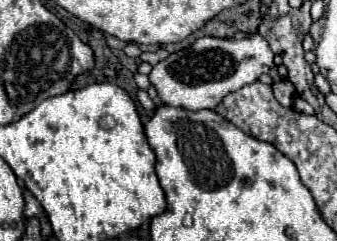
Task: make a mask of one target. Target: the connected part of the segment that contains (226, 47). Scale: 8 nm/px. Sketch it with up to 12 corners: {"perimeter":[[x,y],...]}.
{"perimeter":[[203,36],[149,74],[165,106],[213,110],[273,68],[267,40]]}

